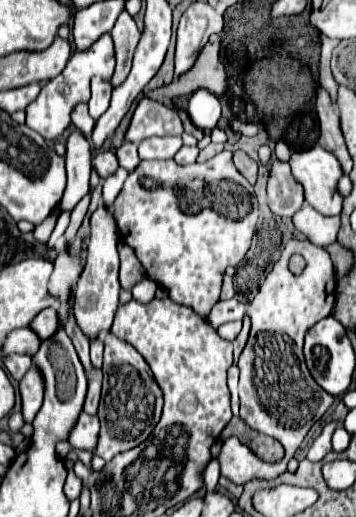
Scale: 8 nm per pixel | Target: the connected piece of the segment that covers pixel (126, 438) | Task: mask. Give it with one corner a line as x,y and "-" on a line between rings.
111,332
105,336
101,370
103,370
103,388
101,388
101,402
97,414
101,420
101,432
93,454
109,462
115,454
135,448
151,434
151,430
161,418
163,394
143,356
129,342
113,336

